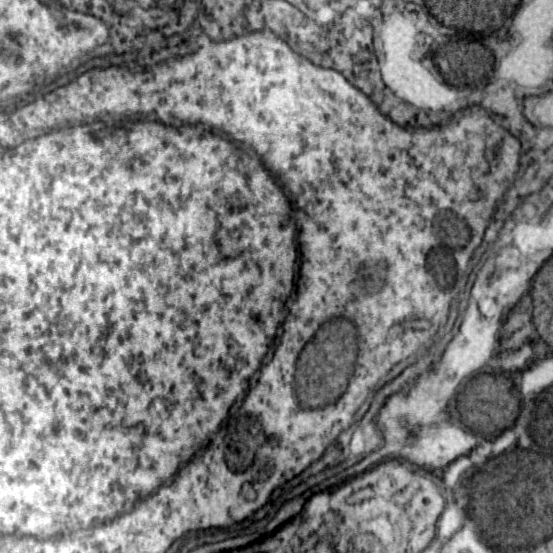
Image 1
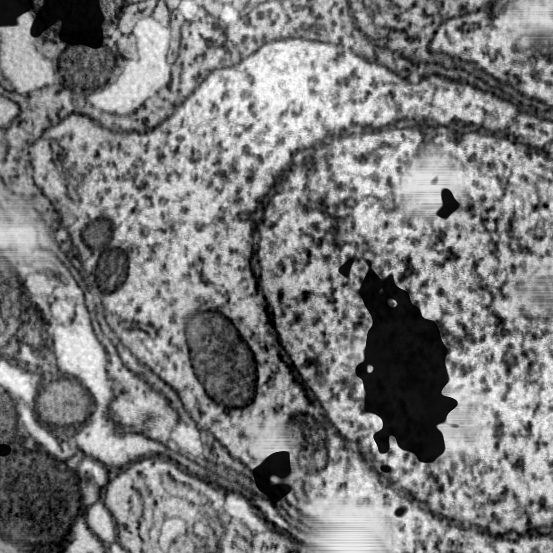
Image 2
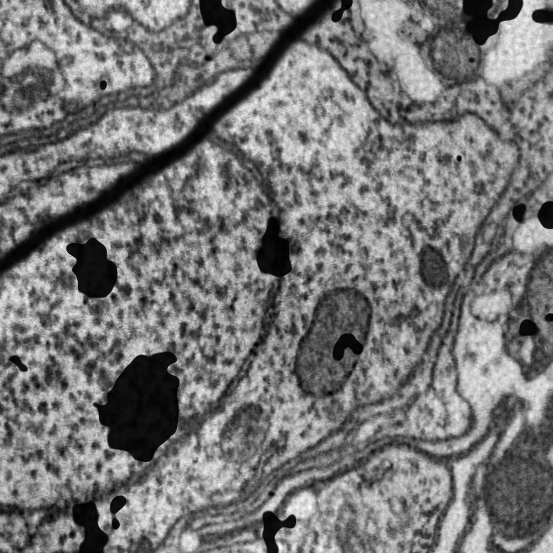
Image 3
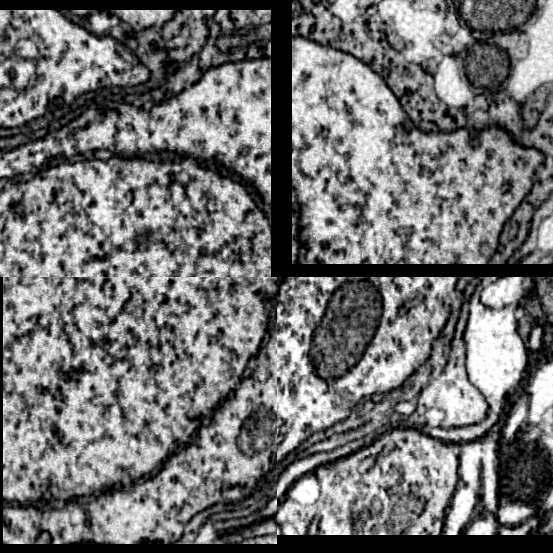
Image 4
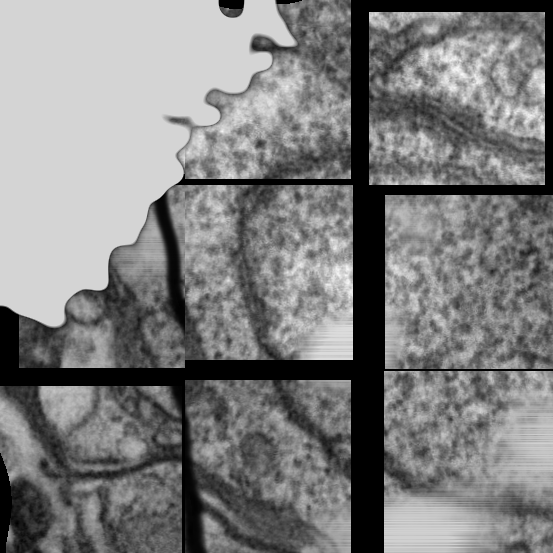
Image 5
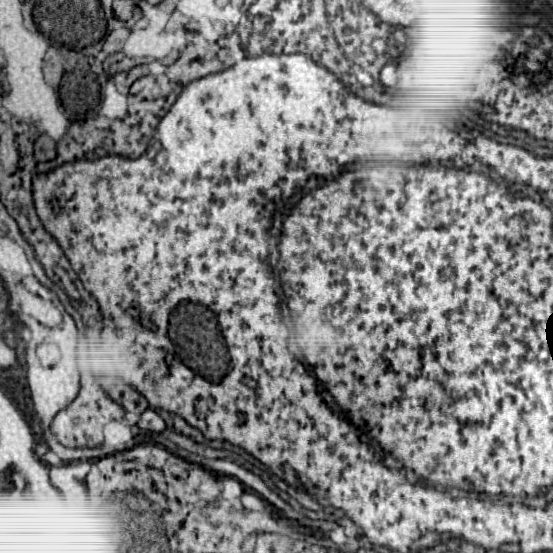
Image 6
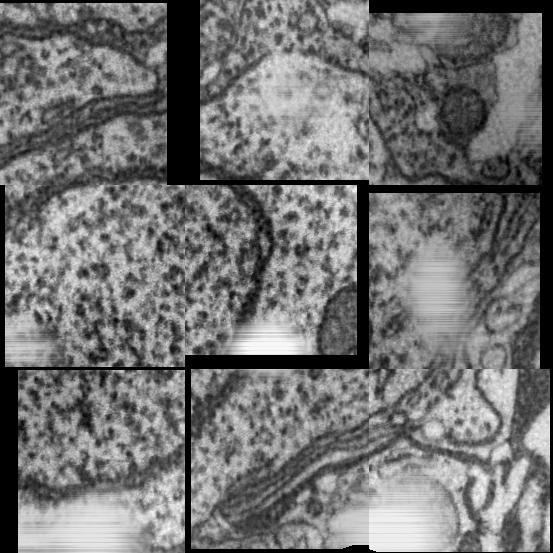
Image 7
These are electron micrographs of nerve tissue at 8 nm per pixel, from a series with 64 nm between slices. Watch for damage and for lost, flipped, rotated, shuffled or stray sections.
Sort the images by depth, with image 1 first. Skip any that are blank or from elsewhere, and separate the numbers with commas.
1, 2, 3, 4, 5, 6, 7

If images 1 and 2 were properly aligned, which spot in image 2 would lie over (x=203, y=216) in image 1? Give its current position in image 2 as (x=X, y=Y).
(x=349, y=216)

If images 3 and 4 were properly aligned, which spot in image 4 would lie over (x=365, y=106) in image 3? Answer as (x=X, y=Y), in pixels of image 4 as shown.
(x=395, y=111)

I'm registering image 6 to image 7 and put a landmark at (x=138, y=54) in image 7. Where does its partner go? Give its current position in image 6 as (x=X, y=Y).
(x=397, y=51)

